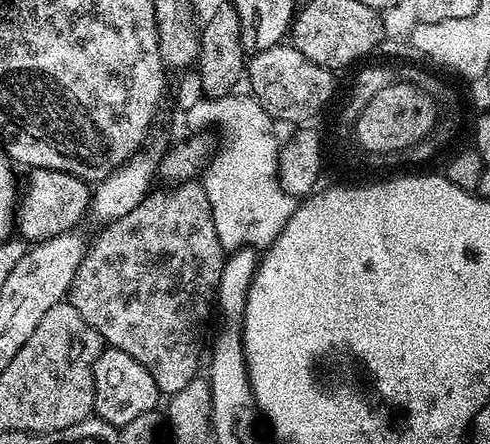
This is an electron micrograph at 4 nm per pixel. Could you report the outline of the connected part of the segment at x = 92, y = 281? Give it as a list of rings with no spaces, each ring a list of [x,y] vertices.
[[[185,180],[157,191],[150,191],[143,202],[135,206],[135,214],[123,218],[123,222],[117,221],[115,240],[109,240],[104,234],[103,240],[97,235],[92,237],[69,287],[67,300],[83,314],[87,326],[95,326],[108,347],[131,354],[131,358],[155,378],[158,393],[171,397],[183,390],[187,382],[198,379],[201,339],[205,336],[209,311],[215,308],[227,253],[219,242],[219,234],[215,234],[215,218],[211,218],[211,202],[207,202],[204,183]]]

